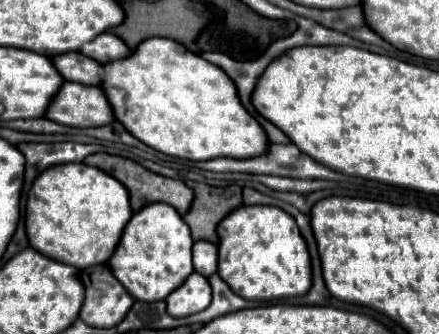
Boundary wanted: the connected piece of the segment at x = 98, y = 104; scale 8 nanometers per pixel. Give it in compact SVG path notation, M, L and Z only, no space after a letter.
M66 82L62 86L46 112L46 118L76 128L98 128L116 120L100 86L82 86L76 82Z

